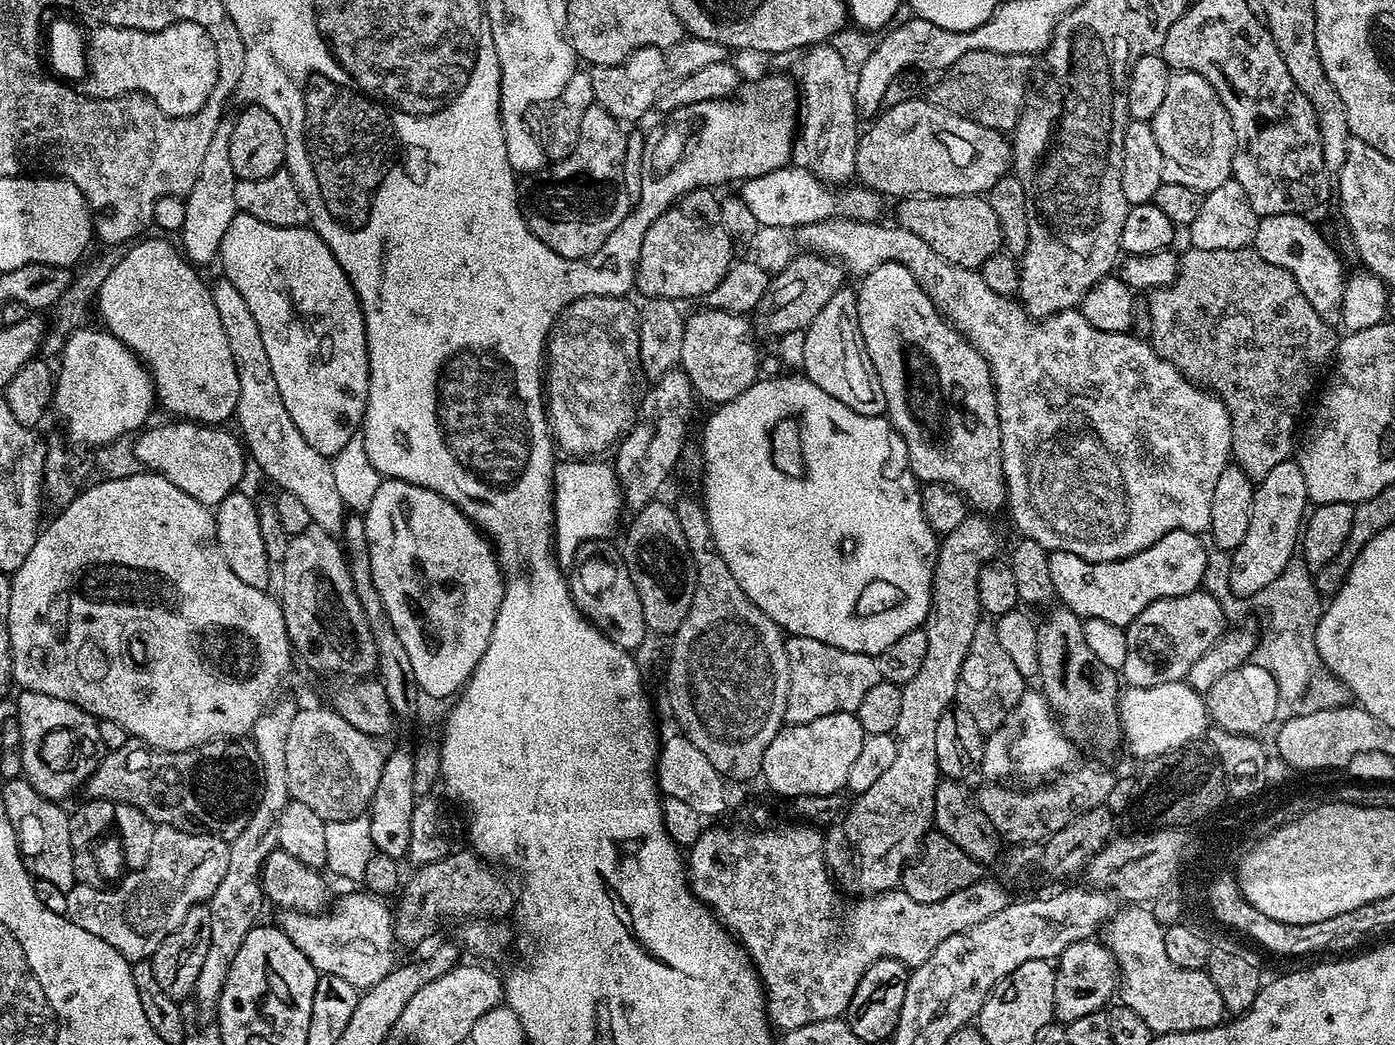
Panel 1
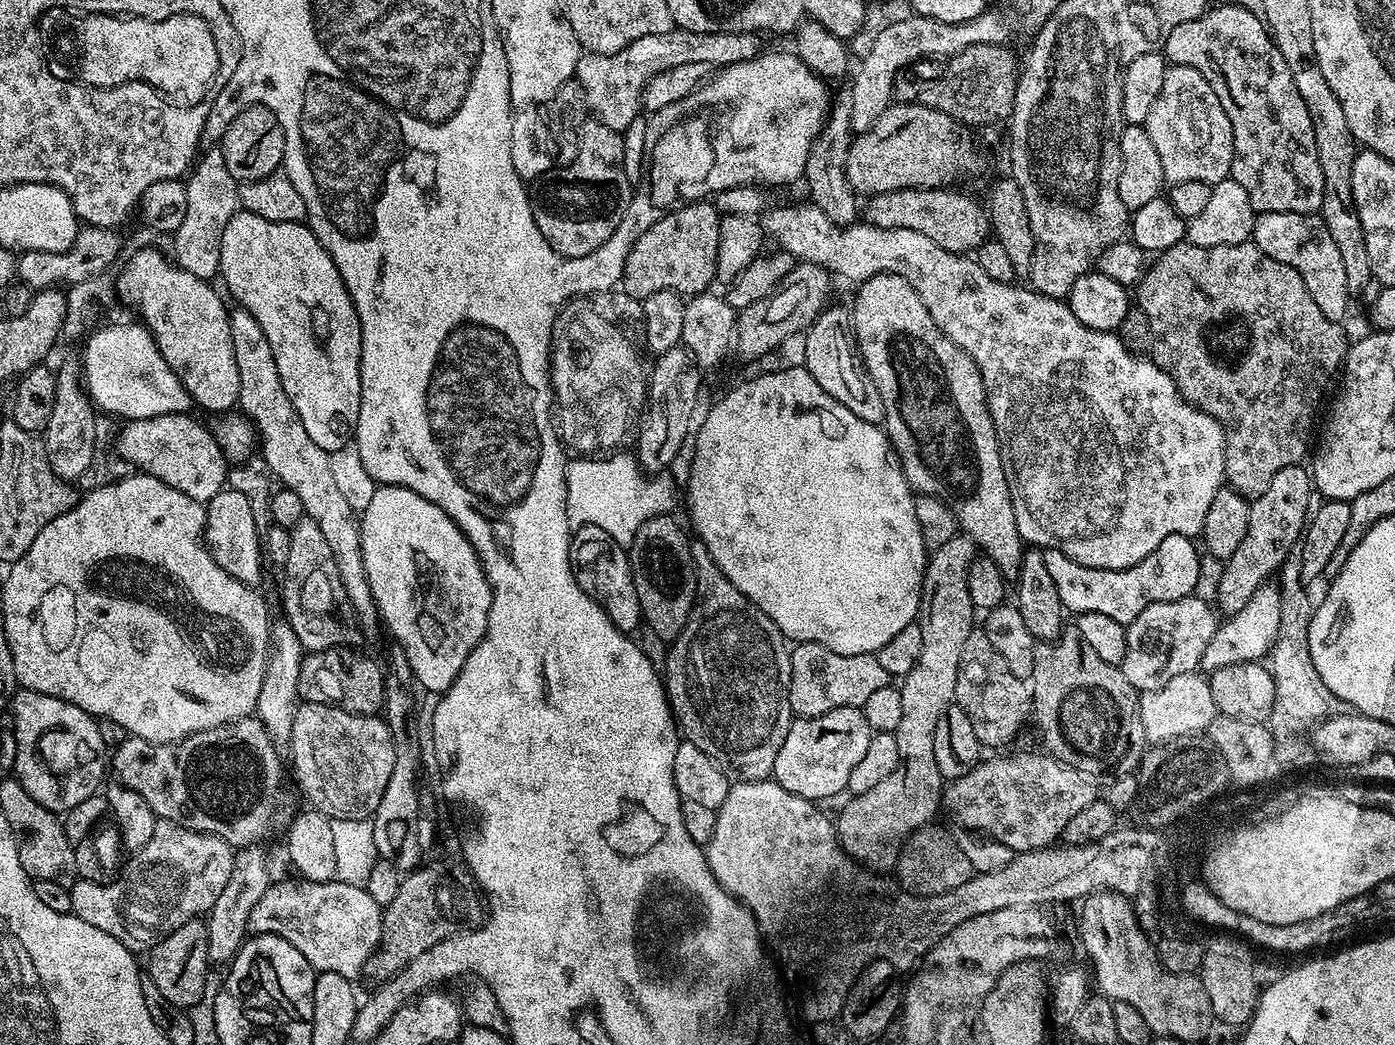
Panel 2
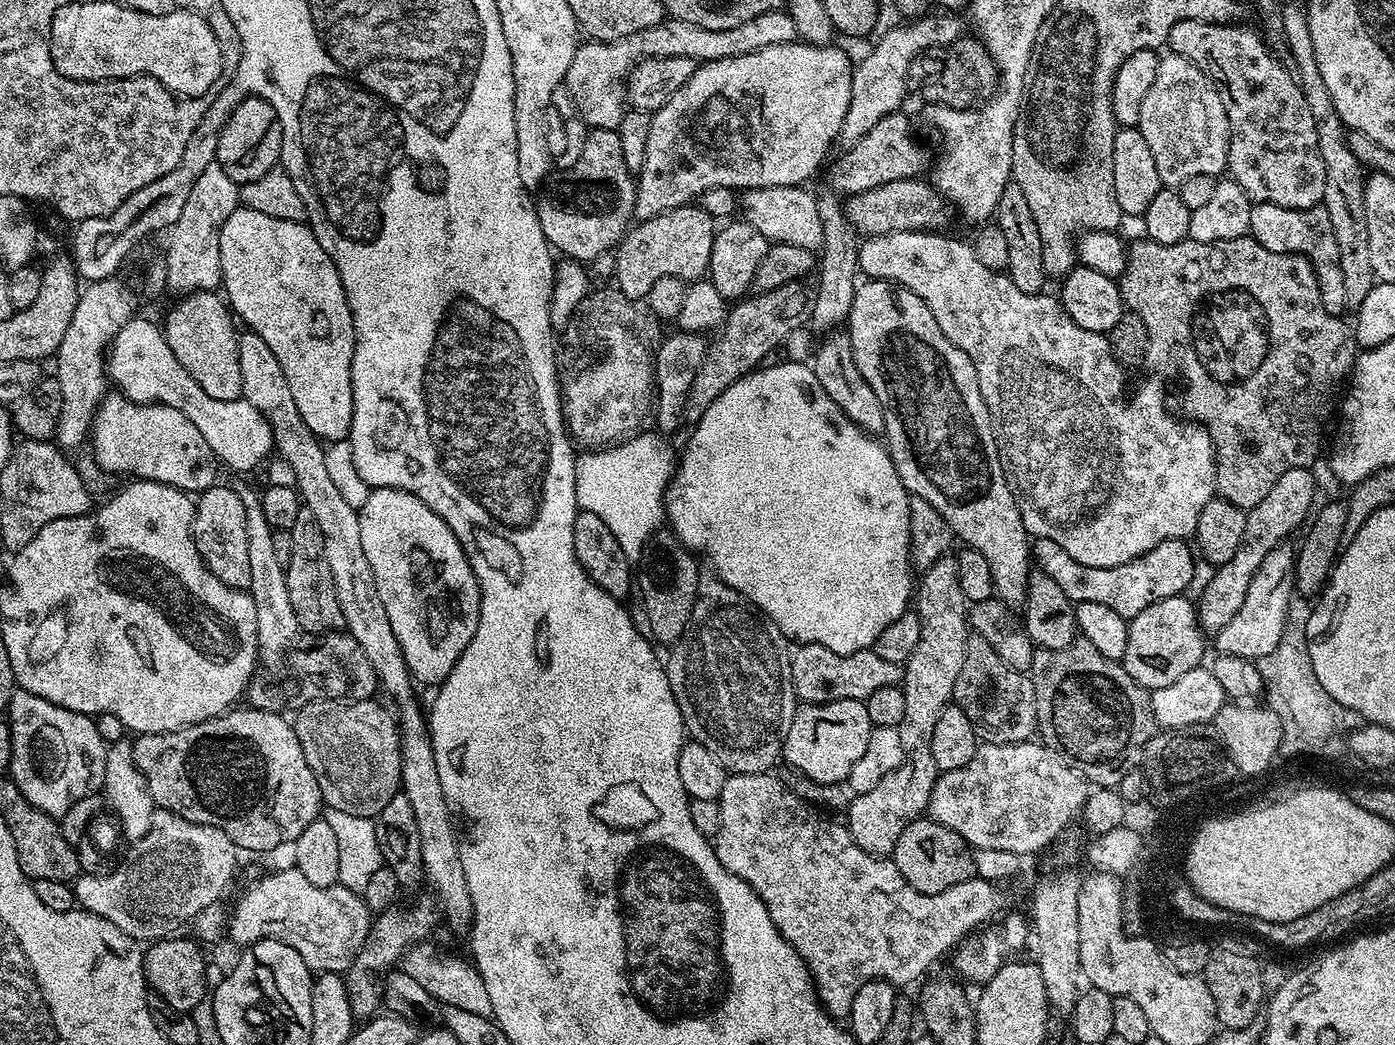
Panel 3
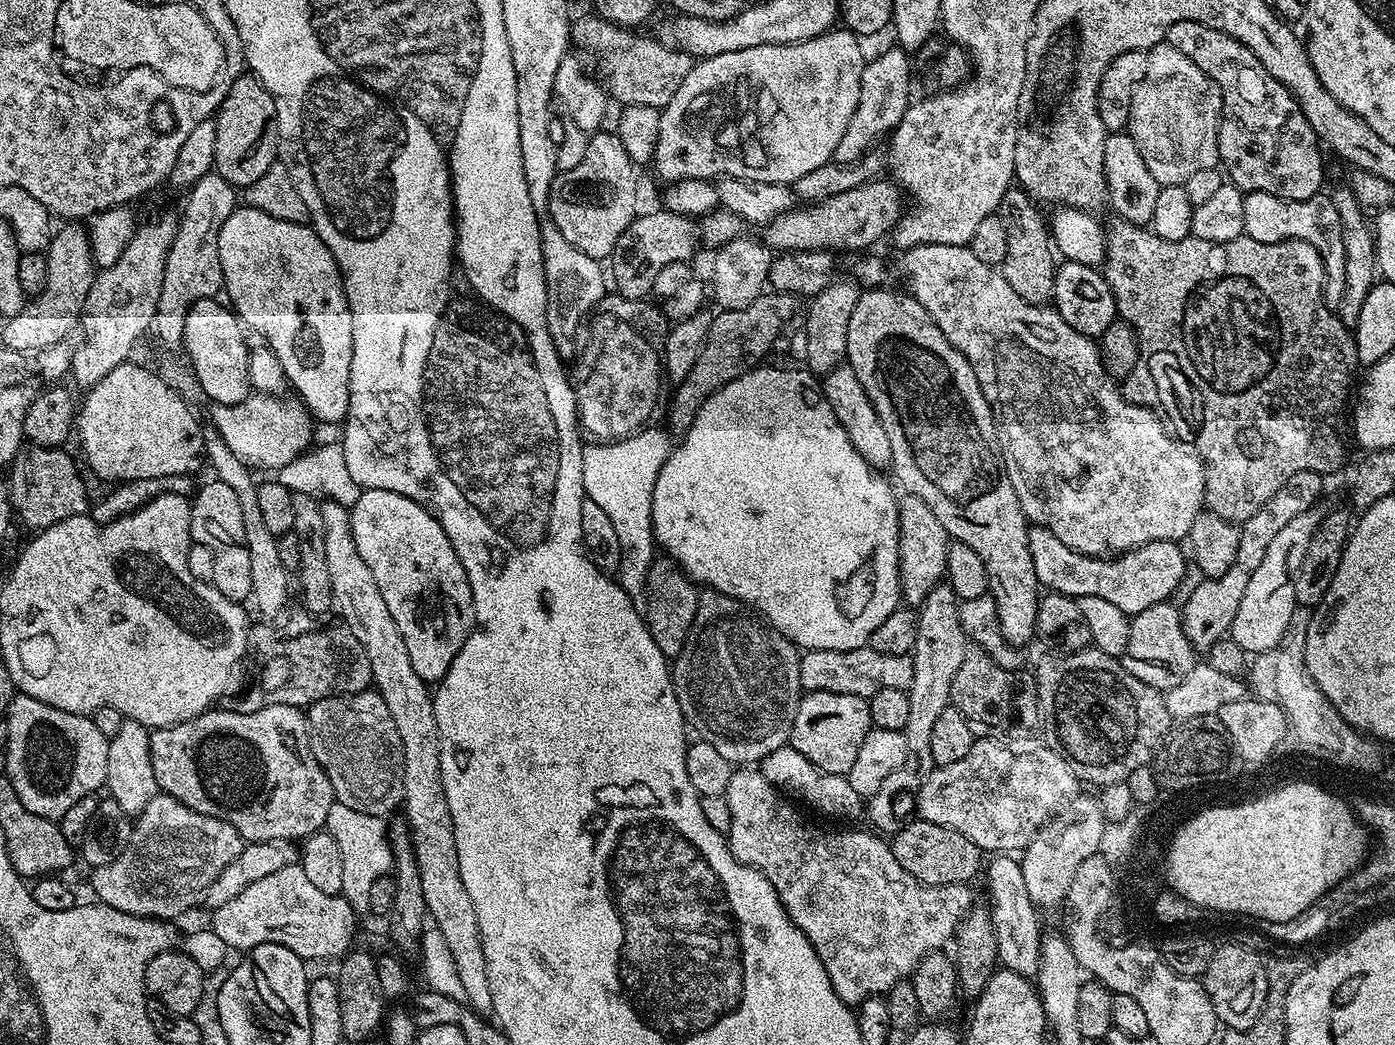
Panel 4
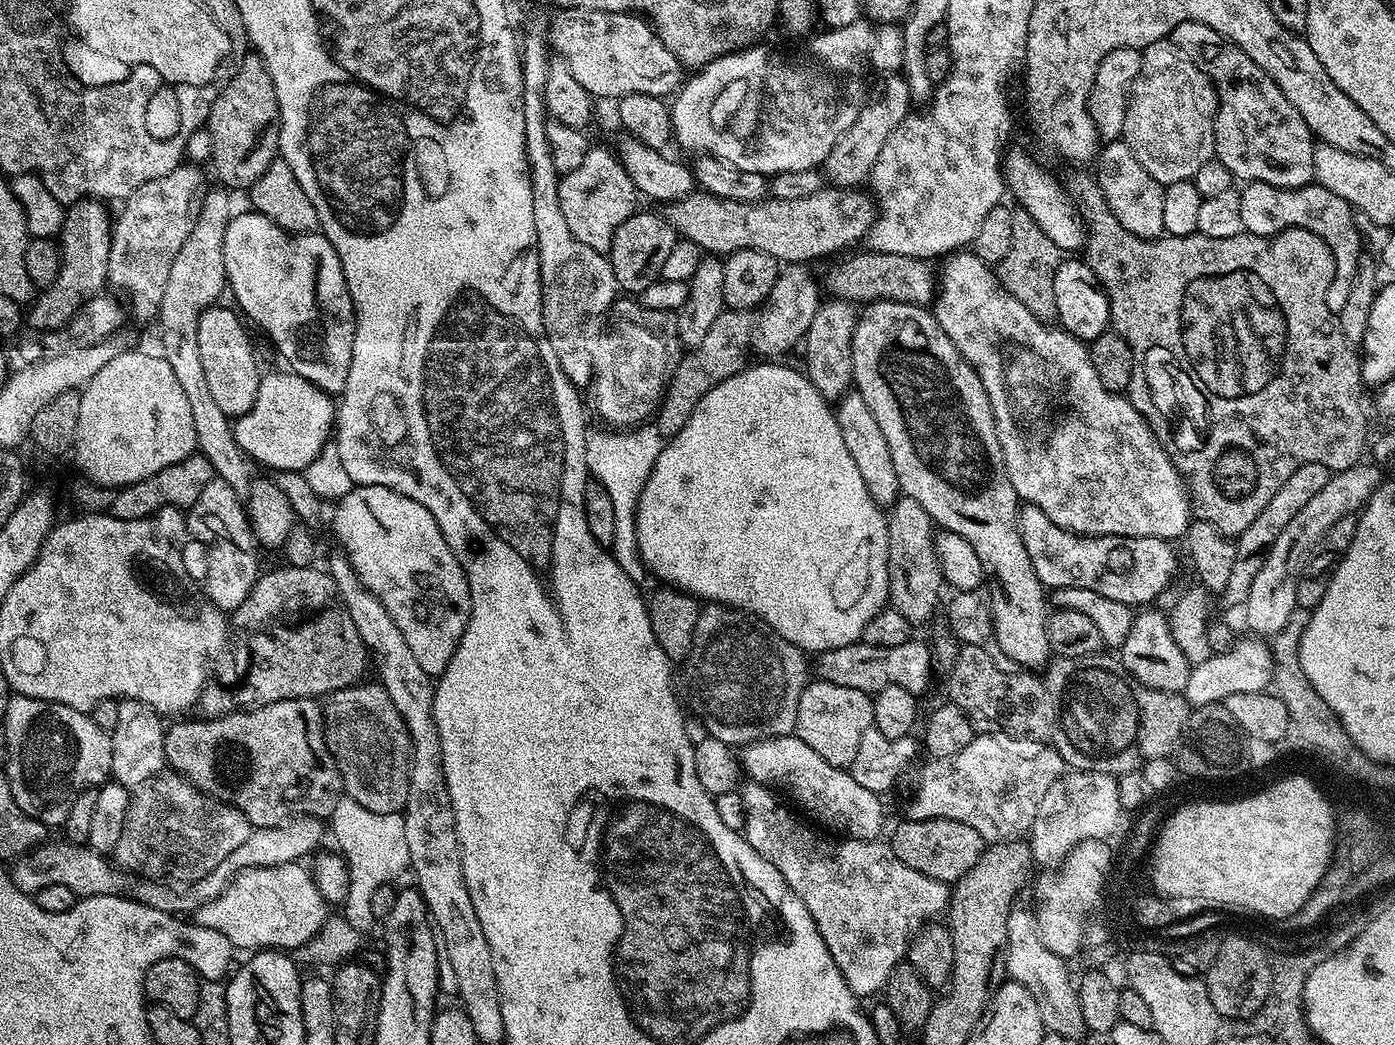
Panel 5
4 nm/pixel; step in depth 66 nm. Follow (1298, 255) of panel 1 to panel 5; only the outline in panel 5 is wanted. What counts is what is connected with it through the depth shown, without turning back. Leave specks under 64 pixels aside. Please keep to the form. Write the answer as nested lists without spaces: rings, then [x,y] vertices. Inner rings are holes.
[[[1248,182],[1239,189],[1240,201],[1242,202],[1242,226],[1244,232],[1250,236],[1277,236],[1280,232],[1285,232],[1288,228],[1301,228],[1310,230],[1318,234],[1318,238],[1325,240],[1332,248],[1334,262],[1337,271],[1344,271],[1347,262],[1355,263],[1362,254],[1360,249],[1360,232],[1356,229],[1357,213],[1353,206],[1348,204],[1337,194],[1332,194],[1318,183],[1307,184],[1301,188],[1279,188],[1270,186],[1266,182]]]

